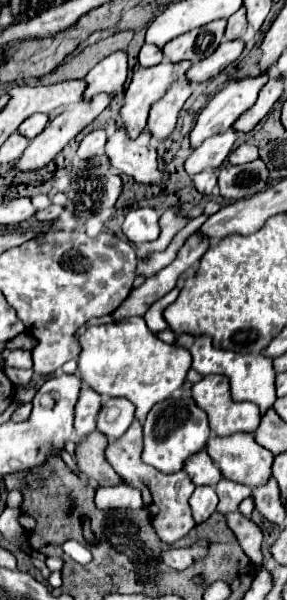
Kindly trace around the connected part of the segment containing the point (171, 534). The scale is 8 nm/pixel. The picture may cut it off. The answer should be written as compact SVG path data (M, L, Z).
M135 419L133 425L127 429L127 433L109 443L105 457L107 461L113 465L113 469L131 485L138 488L142 492L145 507L149 509L151 517L153 517L153 527L159 535L159 539L163 543L173 545L175 541L179 541L181 537L185 537L191 529L193 529L193 517L191 517L191 507L189 507L189 497L193 491L193 481L189 479L189 475L185 471L173 473L173 475L165 475L149 465L145 465L141 461L141 451L143 451L143 431L141 431L141 423Z

